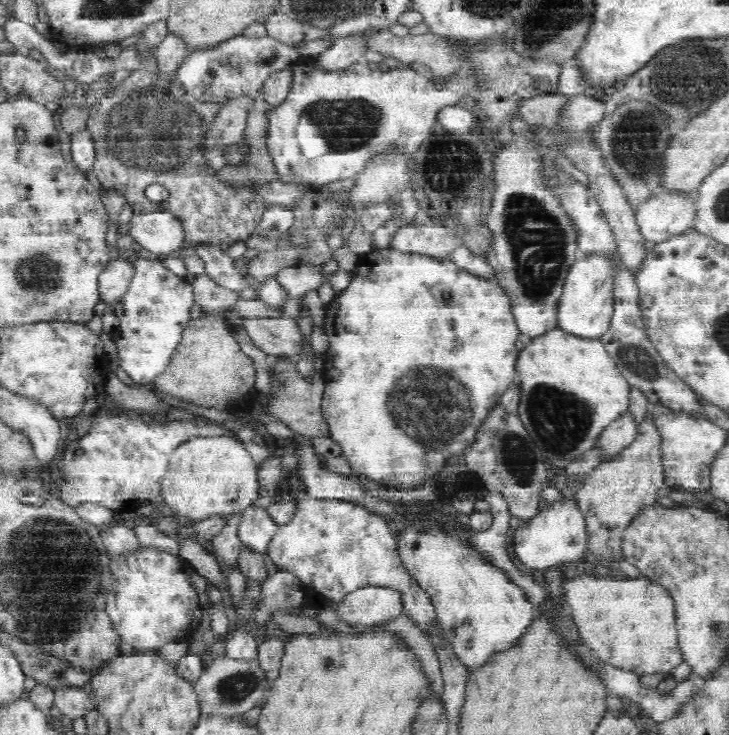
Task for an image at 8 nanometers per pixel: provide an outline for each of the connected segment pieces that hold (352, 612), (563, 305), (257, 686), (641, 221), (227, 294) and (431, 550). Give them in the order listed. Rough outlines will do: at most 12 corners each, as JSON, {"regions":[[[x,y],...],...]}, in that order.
{"regions":[[[368,585],[346,594],[334,614],[361,628],[394,620],[399,592]],[[575,261],[557,302],[556,327],[601,339],[613,313],[613,266]],[[228,655],[191,683],[200,718],[235,718],[270,682],[258,661]],[[660,189],[635,206],[644,241],[693,226],[693,199]],[[208,275],[191,284],[197,310],[222,315],[240,298]],[[404,528],[404,565],[468,671],[535,624],[523,590],[459,540]]]}

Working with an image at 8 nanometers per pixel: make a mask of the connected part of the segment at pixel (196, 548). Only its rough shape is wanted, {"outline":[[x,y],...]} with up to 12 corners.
{"outline":[[178,541],[179,556],[212,584],[222,584],[219,565],[201,542]]}

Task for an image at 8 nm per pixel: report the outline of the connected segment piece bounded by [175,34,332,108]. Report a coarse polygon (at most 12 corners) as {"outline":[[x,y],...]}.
{"outline":[[233,36],[188,54],[175,82],[220,108],[332,42]]}

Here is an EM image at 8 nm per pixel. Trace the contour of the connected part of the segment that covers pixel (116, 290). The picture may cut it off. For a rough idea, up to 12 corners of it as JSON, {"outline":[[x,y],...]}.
{"outline":[[108,263],[99,279],[101,300],[117,305],[128,292],[134,263]]}

